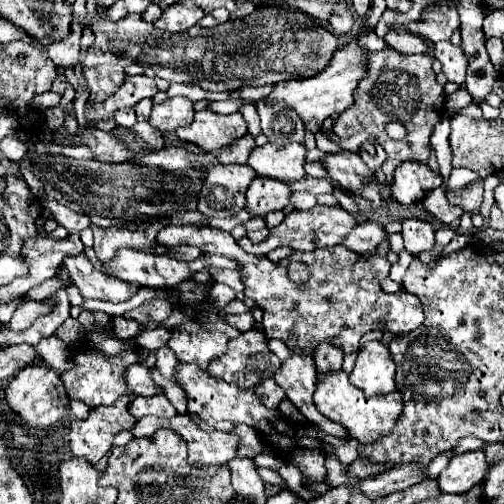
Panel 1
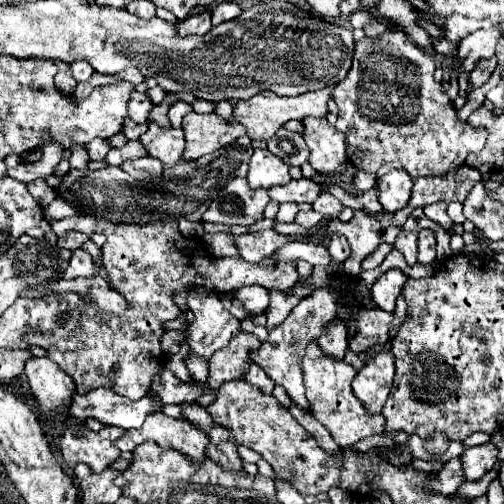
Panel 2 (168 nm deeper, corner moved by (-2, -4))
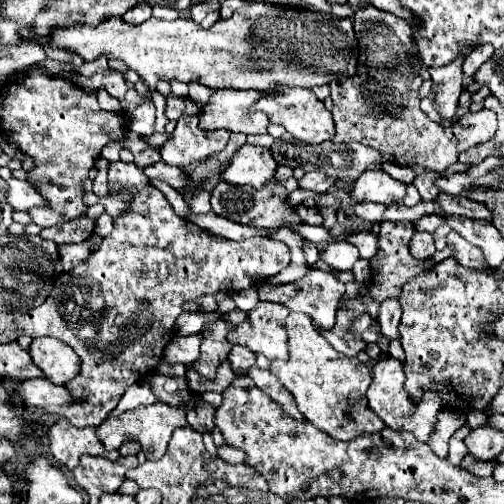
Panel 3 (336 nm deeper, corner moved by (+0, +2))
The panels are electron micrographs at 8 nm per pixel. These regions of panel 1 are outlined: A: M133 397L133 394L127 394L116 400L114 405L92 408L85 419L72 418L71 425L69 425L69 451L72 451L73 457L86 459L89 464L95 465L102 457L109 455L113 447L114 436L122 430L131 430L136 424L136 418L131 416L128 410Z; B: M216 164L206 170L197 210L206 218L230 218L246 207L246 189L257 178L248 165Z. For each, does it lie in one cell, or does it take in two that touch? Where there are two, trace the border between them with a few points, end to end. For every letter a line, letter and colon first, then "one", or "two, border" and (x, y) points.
A: one
B: one

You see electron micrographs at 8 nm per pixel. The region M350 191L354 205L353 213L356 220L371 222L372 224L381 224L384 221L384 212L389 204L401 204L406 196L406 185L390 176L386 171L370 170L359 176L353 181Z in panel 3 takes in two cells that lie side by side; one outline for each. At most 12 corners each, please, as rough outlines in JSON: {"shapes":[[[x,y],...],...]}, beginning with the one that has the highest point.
{"shapes":[[[366,171],[349,191],[355,203],[401,204],[406,185]],[[387,204],[354,205],[356,220],[381,224]]]}

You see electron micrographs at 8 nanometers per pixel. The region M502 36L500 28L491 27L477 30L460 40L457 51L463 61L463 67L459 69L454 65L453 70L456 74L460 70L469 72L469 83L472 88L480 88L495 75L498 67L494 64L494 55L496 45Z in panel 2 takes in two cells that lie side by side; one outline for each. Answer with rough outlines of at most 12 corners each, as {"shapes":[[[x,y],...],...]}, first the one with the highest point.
{"shapes":[[[491,27],[462,38],[459,69],[470,73],[480,59],[494,56],[502,36]],[[494,56],[480,59],[470,72],[472,88],[480,88],[495,75]]]}

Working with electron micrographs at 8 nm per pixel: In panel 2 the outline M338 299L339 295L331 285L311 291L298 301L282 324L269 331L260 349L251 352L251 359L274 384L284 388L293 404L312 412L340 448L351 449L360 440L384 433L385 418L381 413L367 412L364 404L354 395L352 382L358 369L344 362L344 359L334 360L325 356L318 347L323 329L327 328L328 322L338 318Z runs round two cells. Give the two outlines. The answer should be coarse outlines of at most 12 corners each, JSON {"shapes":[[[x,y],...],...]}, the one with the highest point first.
{"shapes":[[[331,285],[298,301],[251,352],[291,402],[309,411],[302,359],[338,318]],[[311,344],[309,412],[340,448],[385,431],[352,391],[358,373]]]}

